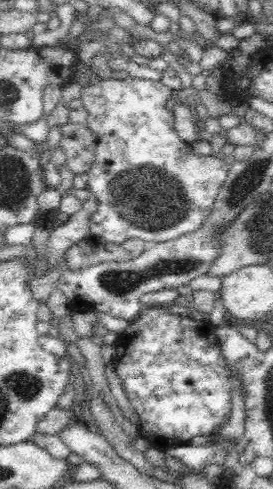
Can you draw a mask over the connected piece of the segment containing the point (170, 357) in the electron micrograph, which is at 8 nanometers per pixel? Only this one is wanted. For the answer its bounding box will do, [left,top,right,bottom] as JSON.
[112,306,233,451]

